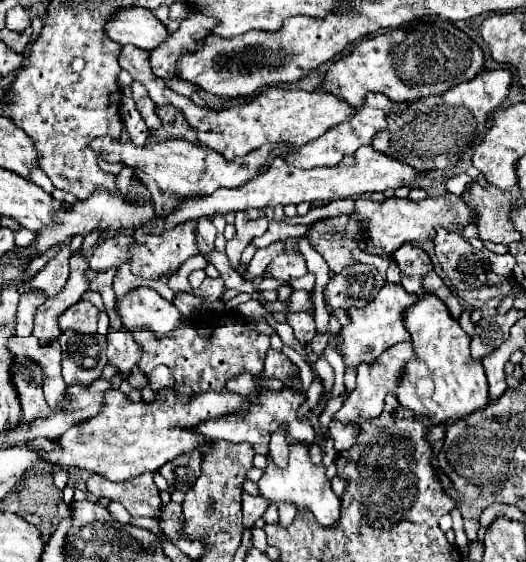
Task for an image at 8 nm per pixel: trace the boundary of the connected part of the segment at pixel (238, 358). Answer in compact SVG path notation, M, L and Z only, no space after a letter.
M239 314L215 316L213 320L205 320L205 324L195 324L191 318L183 316L183 326L179 330L171 330L171 334L151 334L149 330L131 332L135 342L141 346L141 360L137 368L149 376L155 366L165 364L175 378L175 396L181 402L187 402L191 394L203 394L209 390L225 390L227 380L249 372L259 376L263 372L263 360L269 350L269 336L257 334Z

